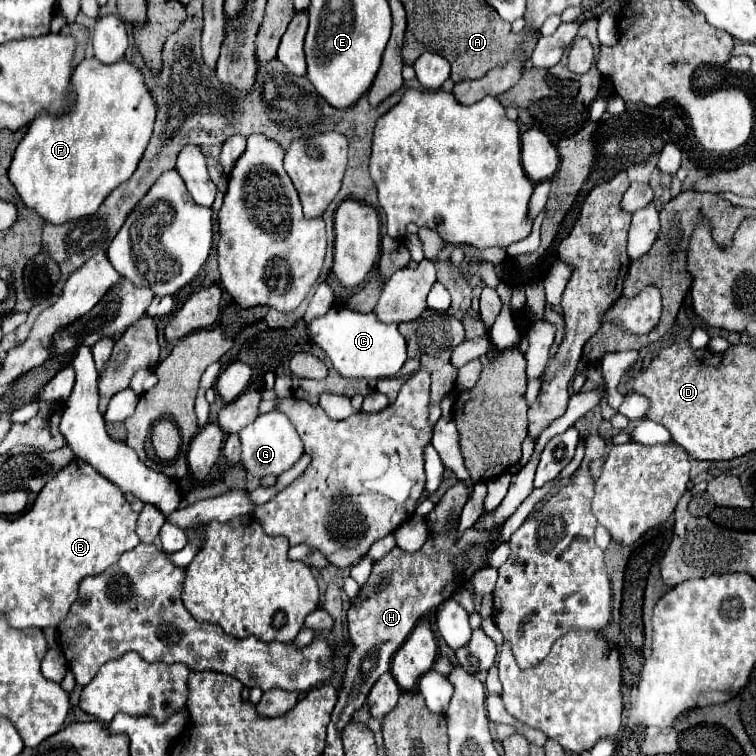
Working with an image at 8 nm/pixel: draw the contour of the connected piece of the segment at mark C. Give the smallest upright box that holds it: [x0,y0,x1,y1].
[308,307,408,379]

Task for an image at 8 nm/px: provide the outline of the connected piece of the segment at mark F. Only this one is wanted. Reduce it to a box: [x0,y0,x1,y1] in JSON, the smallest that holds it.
[10,57,156,225]

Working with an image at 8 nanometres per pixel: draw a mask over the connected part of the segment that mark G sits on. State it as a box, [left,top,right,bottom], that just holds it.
[240,411,304,477]

